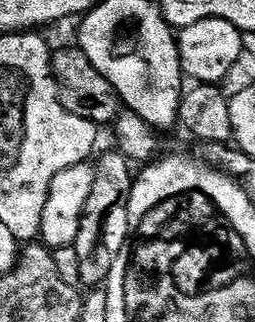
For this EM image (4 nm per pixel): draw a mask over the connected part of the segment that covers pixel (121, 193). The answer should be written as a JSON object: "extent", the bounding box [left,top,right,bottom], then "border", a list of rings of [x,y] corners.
{"extent":[73,151,136,287],"border":[[[111,151],[102,158],[97,158],[94,165],[94,182],[92,183],[92,195],[88,195],[88,203],[84,203],[82,208],[82,218],[80,219],[80,231],[76,235],[73,246],[76,251],[76,259],[80,259],[80,279],[82,285],[86,287],[105,286],[106,280],[110,277],[110,272],[114,266],[115,254],[110,253],[106,245],[102,245],[102,224],[106,221],[106,216],[114,208],[121,206],[130,196],[130,189],[134,186],[136,173],[131,162],[126,160],[123,153]]]}

